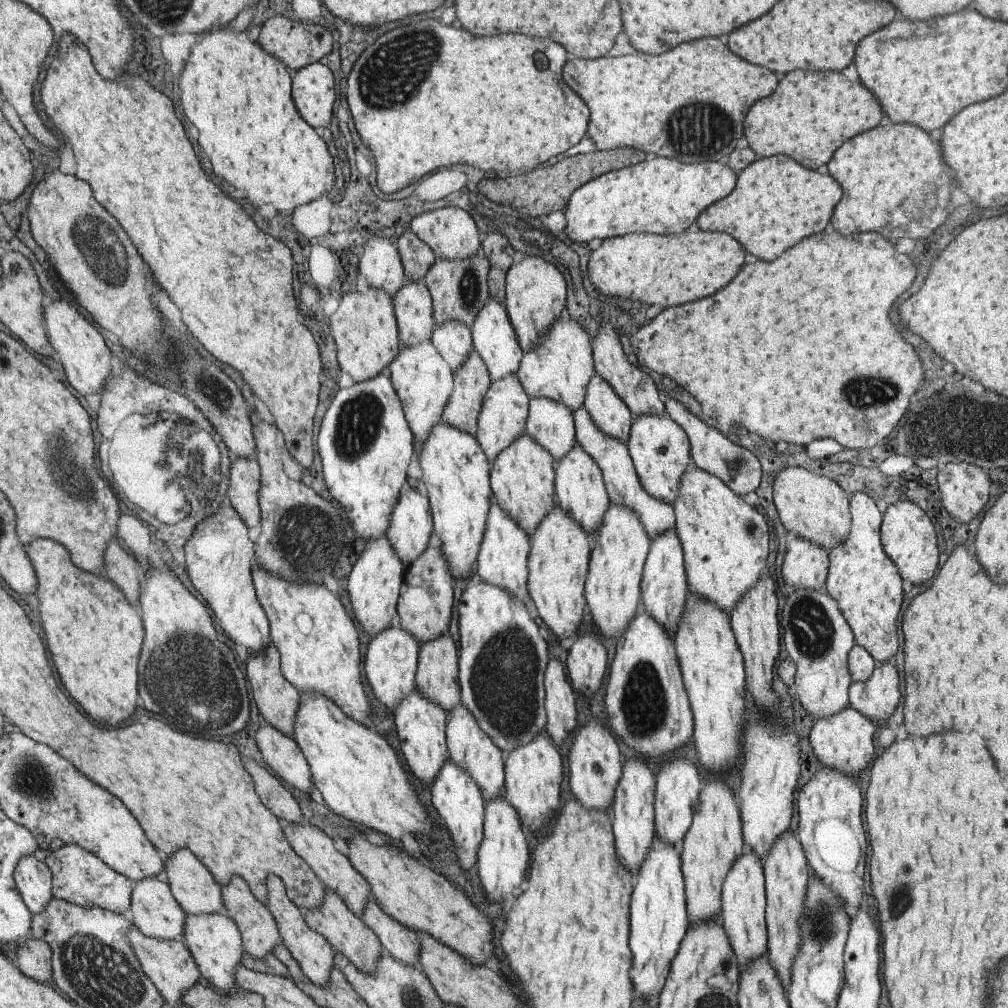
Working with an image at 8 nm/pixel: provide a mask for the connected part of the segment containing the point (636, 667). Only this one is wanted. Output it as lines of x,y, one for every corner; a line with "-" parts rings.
645,610
637,613
622,636
617,638
616,648
611,671
608,673
605,696
610,726
632,750
646,758
662,758
662,762
670,752
692,742
692,730
695,730
695,718
692,718
691,704
688,704
689,696
686,696
687,690
684,690
682,684
683,674
680,674
679,658
676,658
674,646
665,628

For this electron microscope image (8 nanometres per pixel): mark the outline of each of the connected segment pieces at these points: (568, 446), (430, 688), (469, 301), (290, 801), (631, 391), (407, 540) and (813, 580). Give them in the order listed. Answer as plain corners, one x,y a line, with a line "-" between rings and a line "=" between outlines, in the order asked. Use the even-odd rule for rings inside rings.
543,398
530,399
526,434
544,447
557,462
577,444
572,411
566,405
=
444,634
424,643
419,671
415,674
417,689
450,713
461,704
458,679
458,650
452,638
=
474,255
467,259
448,261
438,259
422,280
431,289
432,300
435,301
435,319
439,327
448,321
462,321
469,329
478,319
479,312
490,299
489,277
490,263
482,255
=
246,757
248,772
252,774
256,783
256,792
280,820
287,823
300,822
300,808
292,794
282,786
282,782
268,768
263,767
256,759
=
605,323
595,336
595,367
596,374
608,381
615,392
624,400
627,407
631,409
634,417
642,415
664,415
664,404
658,398
658,390
654,384
654,378
650,378
646,372
636,368
624,355
624,348
619,333
610,323
=
415,488
405,489
392,511
387,539
399,559
410,566
427,550
432,535
434,517
429,498
=
792,533
786,534
782,578
788,590
824,590
829,551

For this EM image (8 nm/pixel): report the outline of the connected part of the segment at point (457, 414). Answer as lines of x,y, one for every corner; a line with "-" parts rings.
473,350
453,375
453,391
441,422
473,437
478,432
483,400
491,387
491,375
483,358

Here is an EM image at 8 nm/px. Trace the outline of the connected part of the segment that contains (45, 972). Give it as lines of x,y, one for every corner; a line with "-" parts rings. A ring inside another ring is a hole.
34,936
26,939
17,950
18,968
39,983
53,978
51,945

